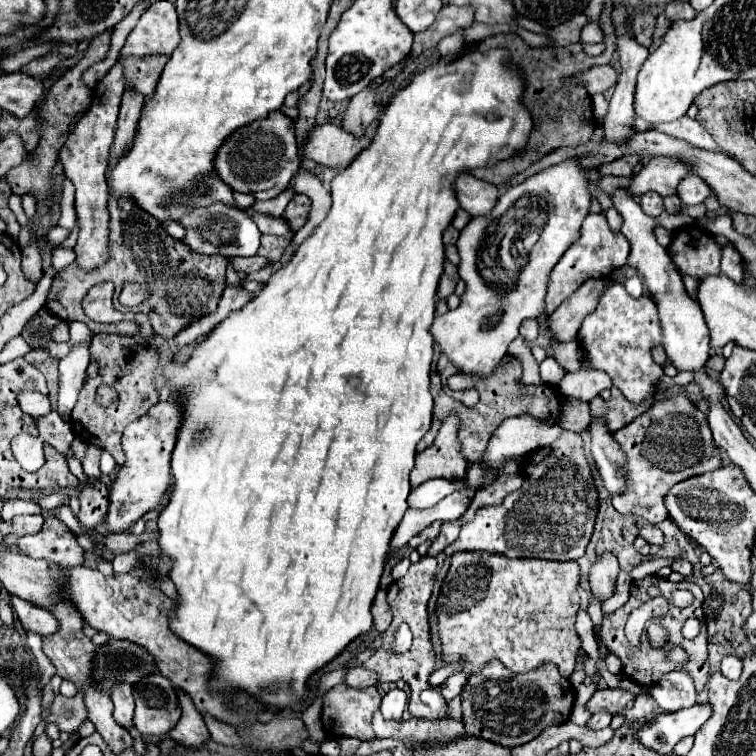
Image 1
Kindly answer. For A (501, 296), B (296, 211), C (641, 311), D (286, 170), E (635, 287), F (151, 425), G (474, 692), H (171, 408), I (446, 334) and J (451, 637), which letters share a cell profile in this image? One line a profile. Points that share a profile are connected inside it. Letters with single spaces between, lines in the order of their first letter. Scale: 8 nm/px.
A I
B
C
D
E
F H
G
J

